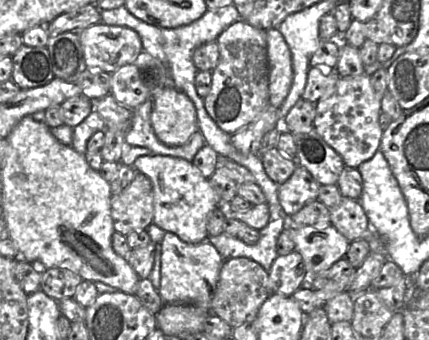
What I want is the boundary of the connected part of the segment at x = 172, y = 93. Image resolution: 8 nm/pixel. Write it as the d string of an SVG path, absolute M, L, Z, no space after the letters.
M173 87L157 91L152 98L151 124L157 138L168 146L181 146L199 130L196 109L190 98Z

